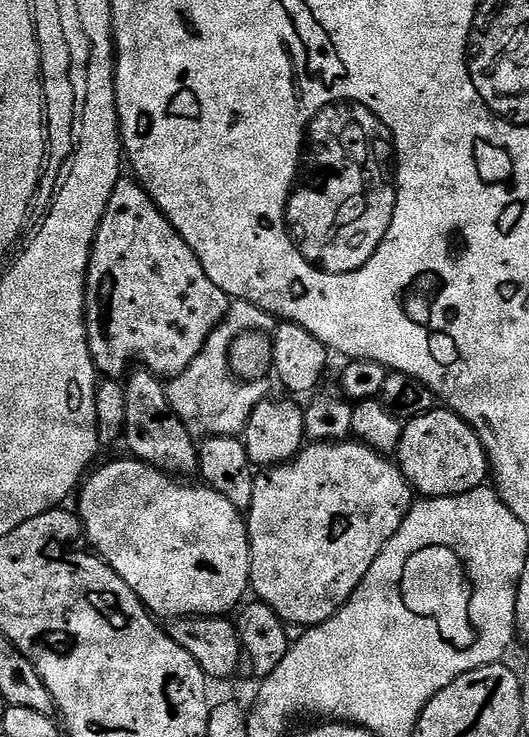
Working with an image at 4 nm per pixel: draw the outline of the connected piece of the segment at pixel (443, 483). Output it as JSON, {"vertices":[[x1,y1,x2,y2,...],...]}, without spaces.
{"vertices":[[437,406,404,424,404,433,394,453,402,474,421,497,457,496,485,487,490,476,488,455,478,434,458,414]]}

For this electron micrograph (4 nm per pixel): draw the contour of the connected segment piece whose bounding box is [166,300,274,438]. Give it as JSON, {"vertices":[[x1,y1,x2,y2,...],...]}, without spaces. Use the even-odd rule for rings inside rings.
{"vertices":[[232,300,223,322,206,338,206,346,198,354,196,364,204,364,204,372,189,370,167,381,168,401,178,418,188,427,193,437,240,436,250,414,259,404,269,399,270,392,264,382,245,382,232,372,230,350,233,342,244,332,267,333,273,327,274,318,249,300]]}

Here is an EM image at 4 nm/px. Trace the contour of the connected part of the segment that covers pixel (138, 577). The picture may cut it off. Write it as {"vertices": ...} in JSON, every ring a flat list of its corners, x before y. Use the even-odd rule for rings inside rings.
{"vertices":[[127,459,112,460,100,469,97,467,79,489,78,515,83,535,92,543,91,551,138,594,153,617,227,617,231,608,239,609,243,596,249,595,252,578,252,548,248,545,245,517,218,490,203,482,185,482,143,460]]}

